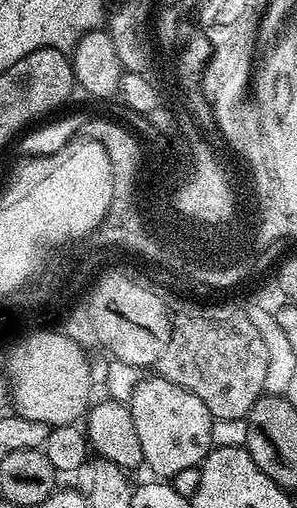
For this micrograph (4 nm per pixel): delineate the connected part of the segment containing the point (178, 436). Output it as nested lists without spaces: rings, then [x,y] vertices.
[[[151,374],[135,386],[128,403],[132,422],[136,422],[136,434],[140,434],[142,459],[145,467],[150,467],[158,475],[155,477],[172,478],[180,474],[180,470],[197,468],[210,453],[215,443],[216,421],[210,415],[208,406],[204,406],[192,390],[184,390],[184,386],[168,382],[168,378]]]

